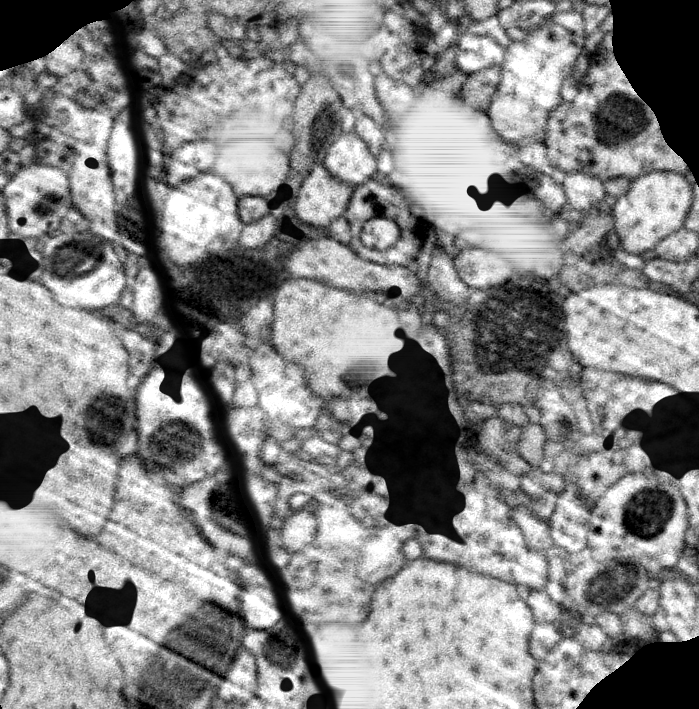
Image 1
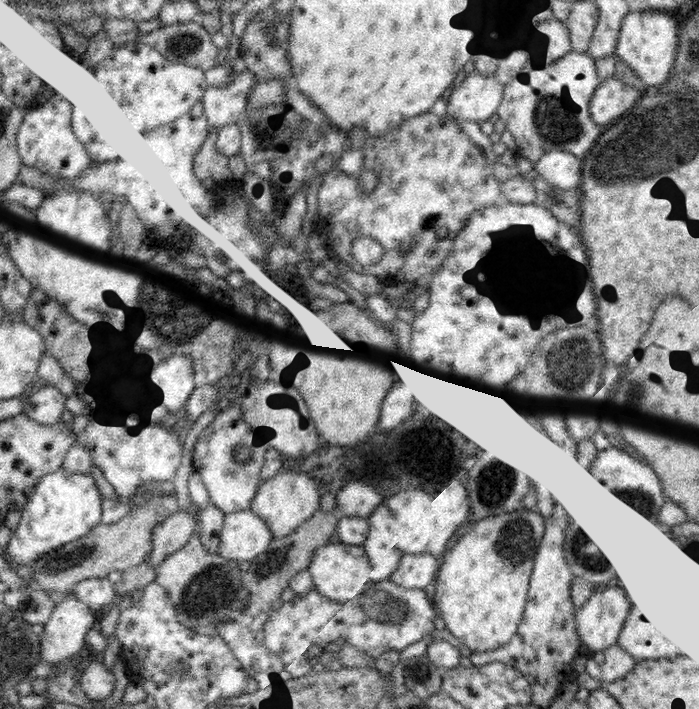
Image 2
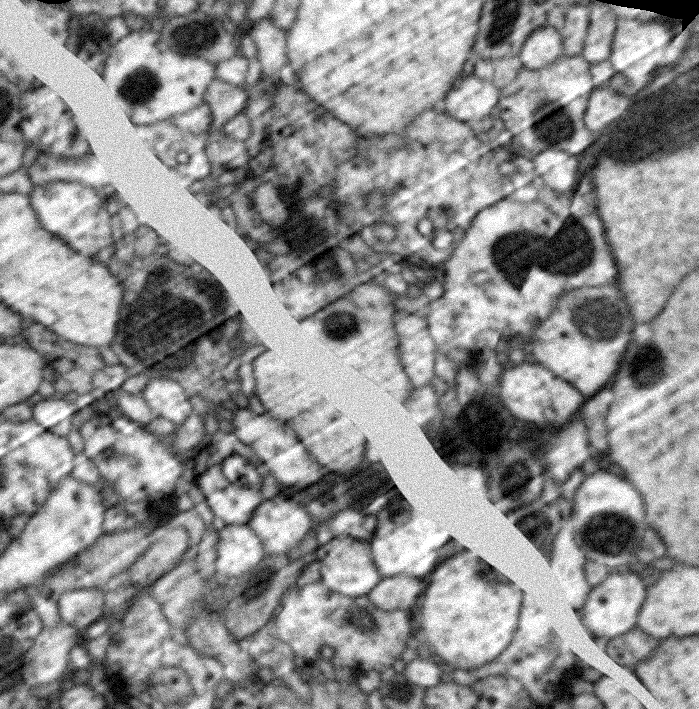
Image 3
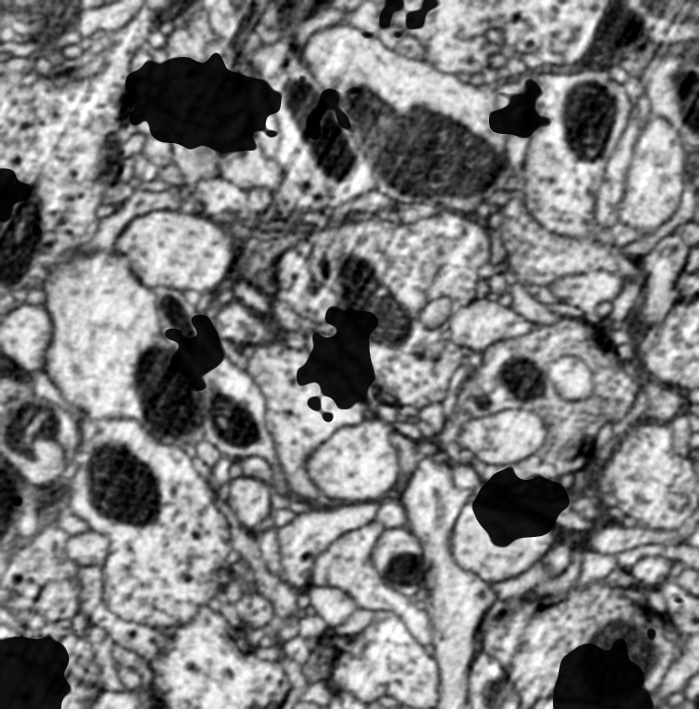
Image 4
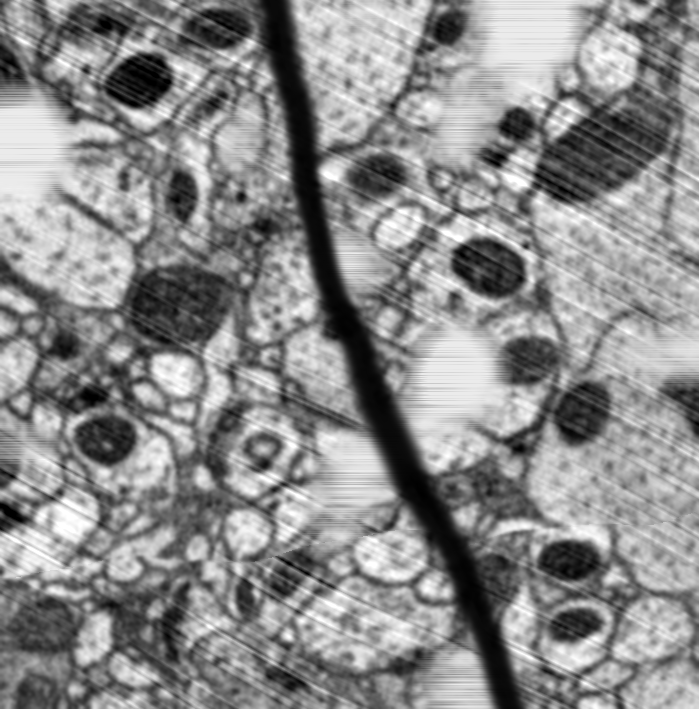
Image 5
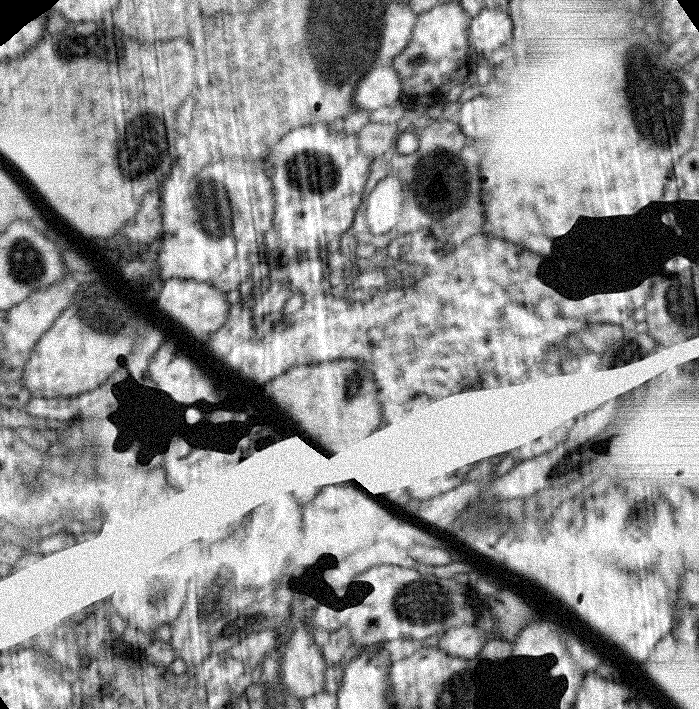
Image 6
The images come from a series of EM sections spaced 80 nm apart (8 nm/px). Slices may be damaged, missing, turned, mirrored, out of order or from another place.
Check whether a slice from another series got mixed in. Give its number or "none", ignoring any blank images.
4

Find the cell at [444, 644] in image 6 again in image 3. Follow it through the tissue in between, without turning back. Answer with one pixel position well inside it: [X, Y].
[57, 416]

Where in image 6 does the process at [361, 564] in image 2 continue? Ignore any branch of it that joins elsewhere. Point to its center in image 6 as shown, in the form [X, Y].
[201, 461]

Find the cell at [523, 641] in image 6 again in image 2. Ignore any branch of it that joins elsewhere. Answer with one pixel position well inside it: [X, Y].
[3, 361]

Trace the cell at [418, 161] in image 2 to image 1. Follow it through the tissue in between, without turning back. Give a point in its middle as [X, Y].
[327, 581]

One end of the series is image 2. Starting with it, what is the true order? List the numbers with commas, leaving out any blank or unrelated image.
2, 3, 1, 5, 6

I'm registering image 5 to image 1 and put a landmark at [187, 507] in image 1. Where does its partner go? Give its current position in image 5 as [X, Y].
[548, 293]

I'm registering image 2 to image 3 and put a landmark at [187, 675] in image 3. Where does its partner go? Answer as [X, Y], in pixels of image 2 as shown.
[194, 662]

